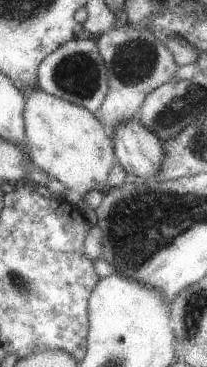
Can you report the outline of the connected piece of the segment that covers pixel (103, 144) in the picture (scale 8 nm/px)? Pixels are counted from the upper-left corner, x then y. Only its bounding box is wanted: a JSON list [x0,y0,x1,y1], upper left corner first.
[24,87,117,203]

